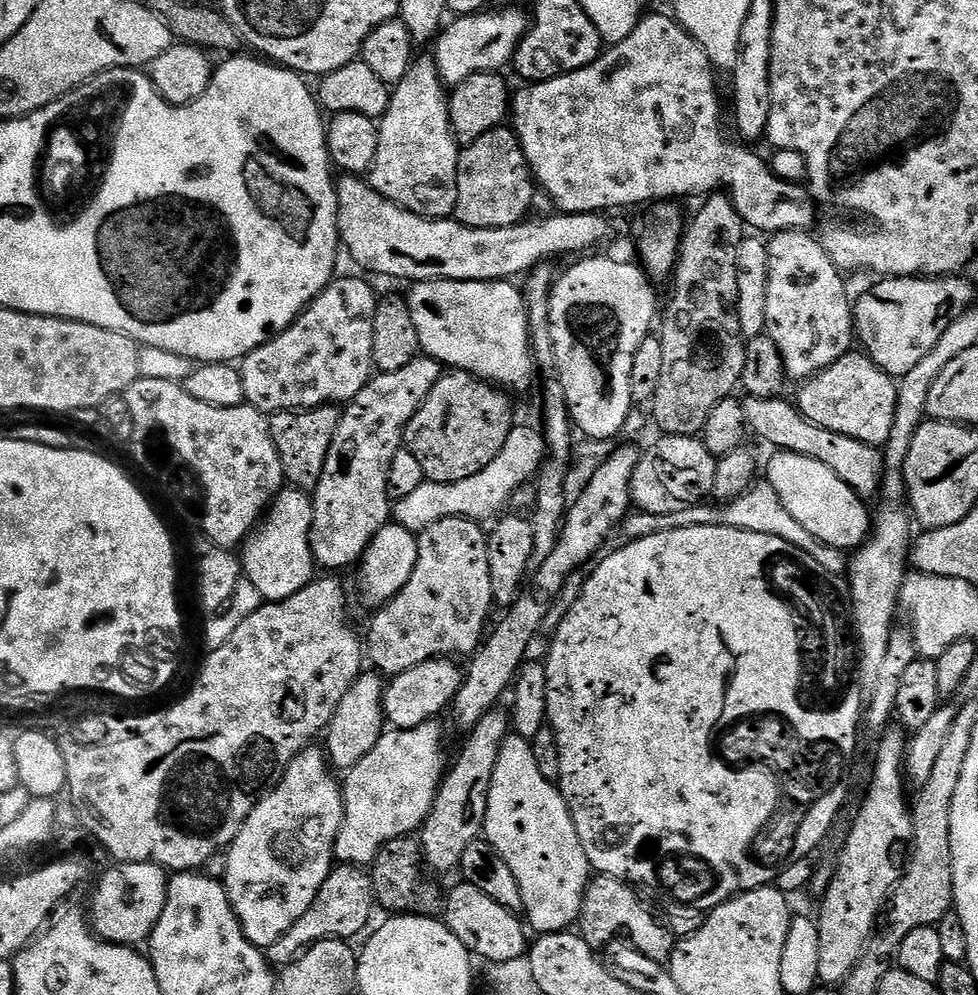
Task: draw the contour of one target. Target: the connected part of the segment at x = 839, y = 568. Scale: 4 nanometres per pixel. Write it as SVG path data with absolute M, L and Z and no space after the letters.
M757 482L748 489L746 494L742 494L736 500L730 500L721 503L720 508L706 508L707 506L697 506L682 510L680 513L672 514L654 514L633 511L625 516L622 525L622 533L624 532L624 540L631 542L633 540L641 540L650 534L658 534L659 532L668 532L671 528L689 528L690 526L710 526L711 524L721 524L727 528L737 528L738 530L750 530L754 534L774 534L778 538L782 538L786 542L790 542L794 546L798 546L802 550L806 550L819 562L828 572L837 574L843 573L846 568L846 556L841 549L831 548L822 542L818 542L818 538L814 538L810 534L810 530L802 530L801 524L794 522L794 518L790 518L790 510L786 510L786 506L782 506L782 498L778 498L778 494L774 490L774 486L770 486L767 482Z

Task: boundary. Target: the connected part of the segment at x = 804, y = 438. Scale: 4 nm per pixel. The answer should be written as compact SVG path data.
M748 398L743 401L748 419L748 427L776 450L806 454L806 458L818 458L825 466L830 466L846 486L865 498L875 497L880 490L884 471L884 458L881 449L874 444L858 442L858 438L846 438L846 434L834 434L803 416L795 403L787 404L787 399L763 400Z

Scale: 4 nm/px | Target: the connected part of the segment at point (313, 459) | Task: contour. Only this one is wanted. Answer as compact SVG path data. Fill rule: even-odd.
M324 404L320 408L311 408L305 412L277 412L269 419L270 438L274 438L285 481L291 487L307 494L315 492L322 478L322 466L326 466L326 454L330 454L330 446L338 430L341 415L339 407Z

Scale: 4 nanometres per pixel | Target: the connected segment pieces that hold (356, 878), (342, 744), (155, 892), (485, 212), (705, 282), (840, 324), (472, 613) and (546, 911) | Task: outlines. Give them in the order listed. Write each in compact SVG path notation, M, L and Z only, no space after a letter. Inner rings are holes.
M333 867L326 882L322 882L322 890L318 890L318 898L314 898L310 910L306 910L306 914L302 914L302 918L298 918L298 922L294 922L294 926L290 926L290 930L286 930L286 934L278 938L278 942L274 942L274 946L267 948L269 964L287 966L301 952L323 940L351 941L352 936L358 935L367 926L368 919L372 916L372 908L376 907L372 877L363 867Z
M368 670L352 683L350 690L346 690L346 698L342 698L342 702L338 702L338 710L326 729L326 737L328 736L326 755L328 763L333 769L347 770L358 766L358 762L362 762L362 758L366 758L366 754L370 754L370 750L374 750L374 746L384 735L386 731L385 687L385 681L375 671Z
M117 861L102 876L92 898L89 925L105 943L143 945L152 935L166 904L169 873L150 862Z
M508 126L495 128L490 134L482 134L478 142L463 145L458 162L458 202L454 218L459 224L478 230L514 226L531 213L528 211L532 208L532 188L528 159L515 131Z
M712 194L705 200L708 201L697 210L696 217L690 220L680 238L680 255L676 257L676 270L670 277L672 293L668 296L668 309L665 312L663 309L658 324L662 342L662 382L658 382L658 390L654 390L650 420L661 428L664 436L699 437L706 426L706 418L710 418L710 410L714 410L718 402L729 399L735 393L732 391L741 387L744 378L746 337L738 322L736 303L738 246L746 239L746 225L731 195Z
M796 229L777 232L769 239L765 331L778 347L789 379L802 382L851 351L856 336L854 308L851 299L848 300L843 279L843 273L834 266L823 243L817 237L812 237L811 233Z
M442 518L442 522L434 522L434 526L419 533L416 542L418 562L414 562L414 574L410 574L410 582L406 582L406 586L398 590L393 600L375 609L376 617L368 628L366 660L367 663L369 660L373 664L369 665L377 673L391 678L427 660L471 657L480 647L482 637L489 627L488 615L491 614L492 608L494 609L488 538L485 529L480 528L483 527L474 520Z
M510 734L502 742L494 782L490 782L483 835L510 866L522 894L523 915L533 933L563 932L579 921L594 869L582 850L582 838L574 830L563 794L553 781L542 778L531 743L521 736Z

